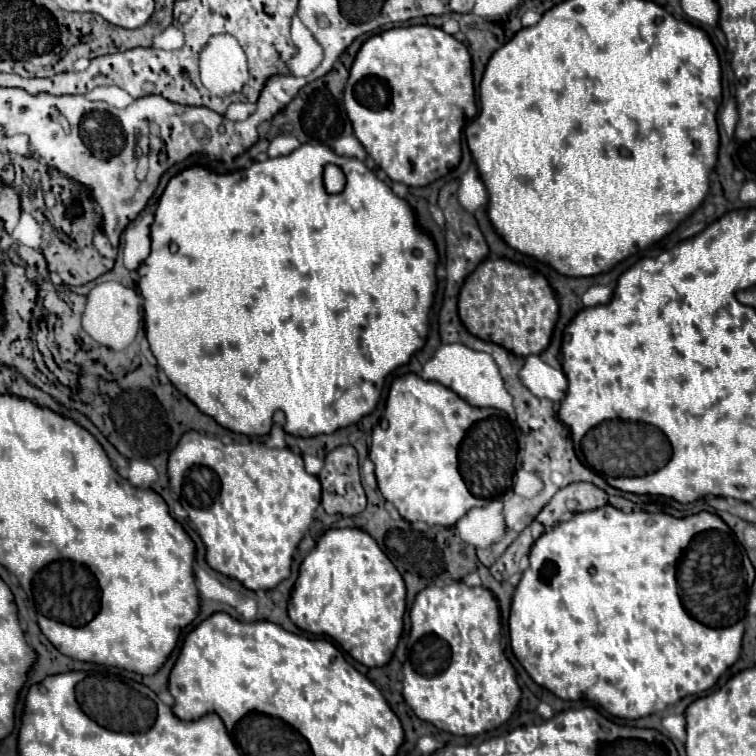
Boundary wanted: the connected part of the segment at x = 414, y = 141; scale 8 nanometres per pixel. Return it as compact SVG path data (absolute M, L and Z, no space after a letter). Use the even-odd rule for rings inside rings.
M399 26L399 28L385 30L381 34L371 36L369 40L365 40L363 46L359 48L355 60L353 60L351 74L349 74L349 80L345 84L343 94L345 94L345 110L347 110L347 116L351 120L351 126L353 126L353 132L357 136L357 140L363 144L365 152L375 160L375 164L379 168L383 168L393 182L403 182L407 186L427 186L427 184L435 182L437 178L445 176L451 168L455 168L459 164L462 133L467 125L467 120L473 120L475 114L477 114L473 74L471 74L471 56L467 52L465 44L461 44L453 36L445 34L441 28L435 28L435 26Z

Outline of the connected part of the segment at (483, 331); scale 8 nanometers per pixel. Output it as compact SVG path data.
M503 258L481 262L475 268L475 272L467 276L467 280L459 292L457 306L459 306L459 318L461 318L463 326L473 336L477 336L485 342L499 344L499 346L507 348L509 352L513 352L515 356L541 354L549 346L551 332L553 332L553 326L557 322L557 314L559 314L559 304L557 304L555 294L553 294L549 282L545 280L545 276L541 276L539 272L533 272L521 264L515 264L511 260L503 260Z

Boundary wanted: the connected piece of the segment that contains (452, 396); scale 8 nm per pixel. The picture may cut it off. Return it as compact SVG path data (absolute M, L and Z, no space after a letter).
M405 374L391 384L383 420L373 428L371 446L369 446L369 460L375 464L375 478L377 488L387 502L391 502L397 512L409 522L425 522L431 526L455 526L455 520L469 512L475 506L485 506L483 498L475 498L457 468L457 446L455 440L469 430L469 426L477 420L487 418L489 412L485 408L469 406L461 396L453 390L445 388L439 382L427 382L417 374Z

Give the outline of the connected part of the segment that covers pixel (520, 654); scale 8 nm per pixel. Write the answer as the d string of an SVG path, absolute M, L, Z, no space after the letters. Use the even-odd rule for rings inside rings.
M609 504L603 508L597 508L597 510L579 512L571 520L557 524L551 532L541 534L531 548L529 568L523 572L523 578L517 584L515 596L511 602L511 616L509 616L511 650L517 656L517 660L521 662L521 666L527 670L527 674L539 686L551 690L555 696L559 696L563 700L579 700L583 694L589 702L595 702L611 716L627 718L627 720L643 718L653 712L665 710L667 706L675 704L677 700L681 700L685 696L711 690L717 684L717 680L723 676L723 672L737 662L739 652L741 652L741 638L743 638L743 622L741 620L745 614L745 600L749 596L753 578L755 578L755 572L753 572L753 566L751 566L743 546L737 542L731 528L727 528L723 524L723 520L715 514L699 512L699 514L687 516L687 518L673 518L667 514L649 514L649 512L625 514ZM589 568L595 568L595 572L591 574Z

